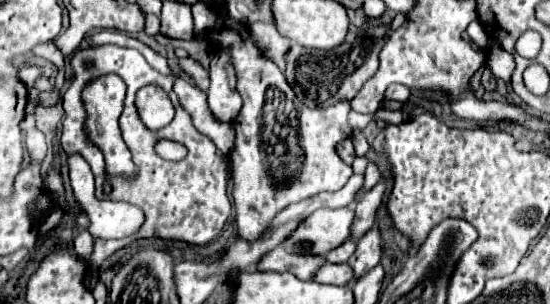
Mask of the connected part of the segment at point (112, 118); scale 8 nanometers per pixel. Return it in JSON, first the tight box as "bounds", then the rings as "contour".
{"bounds":[82,74,136,177],"contour":[[[106,74],[100,79],[94,79],[92,83],[88,83],[88,87],[82,93],[84,105],[86,105],[86,113],[88,113],[88,121],[86,121],[86,129],[90,133],[90,139],[104,149],[104,157],[106,163],[110,163],[110,175],[126,175],[126,177],[134,177],[136,175],[136,165],[132,161],[132,153],[126,147],[120,127],[118,127],[118,117],[122,113],[122,103],[126,97],[126,84],[115,74]]]}

